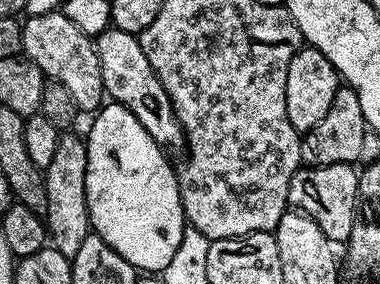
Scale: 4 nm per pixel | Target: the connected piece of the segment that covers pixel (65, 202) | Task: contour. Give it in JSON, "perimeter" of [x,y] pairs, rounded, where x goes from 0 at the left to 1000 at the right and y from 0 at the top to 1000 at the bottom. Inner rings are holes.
{"perimeter":[[[161,465],[153,521],[132,588],[111,599],[121,644],[121,715],[126,743],[121,789],[134,873],[163,884],[163,898],[189,908],[205,898],[205,870],[237,831],[232,718],[226,715],[226,532],[232,514],[218,479],[197,482],[197,465]]]}

